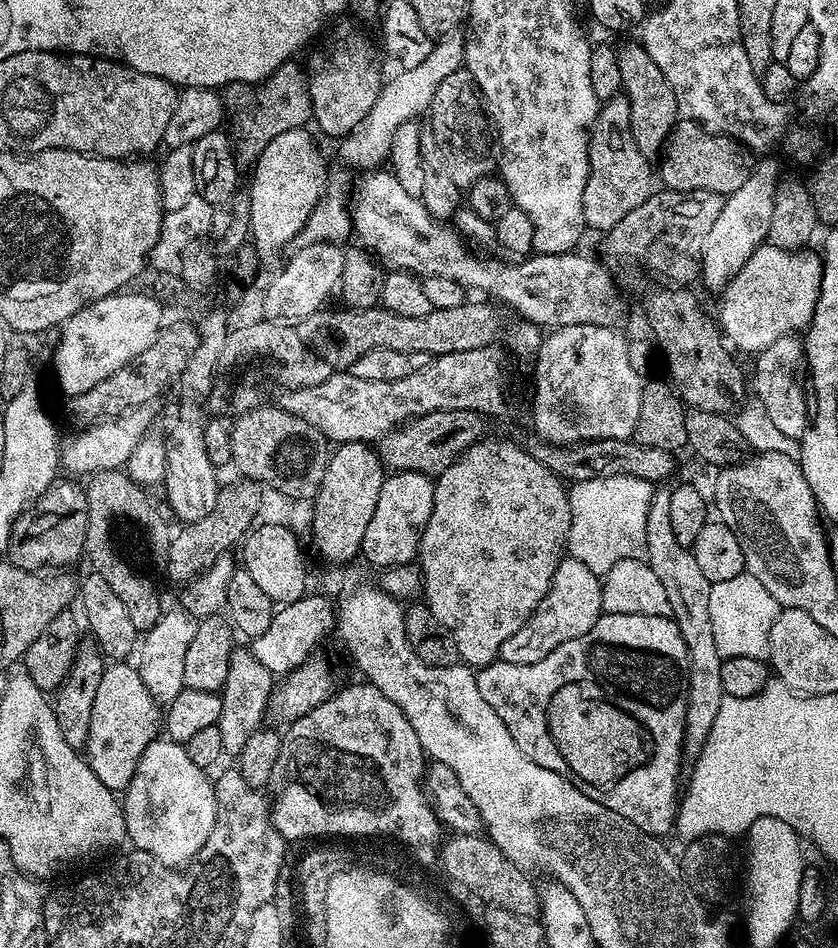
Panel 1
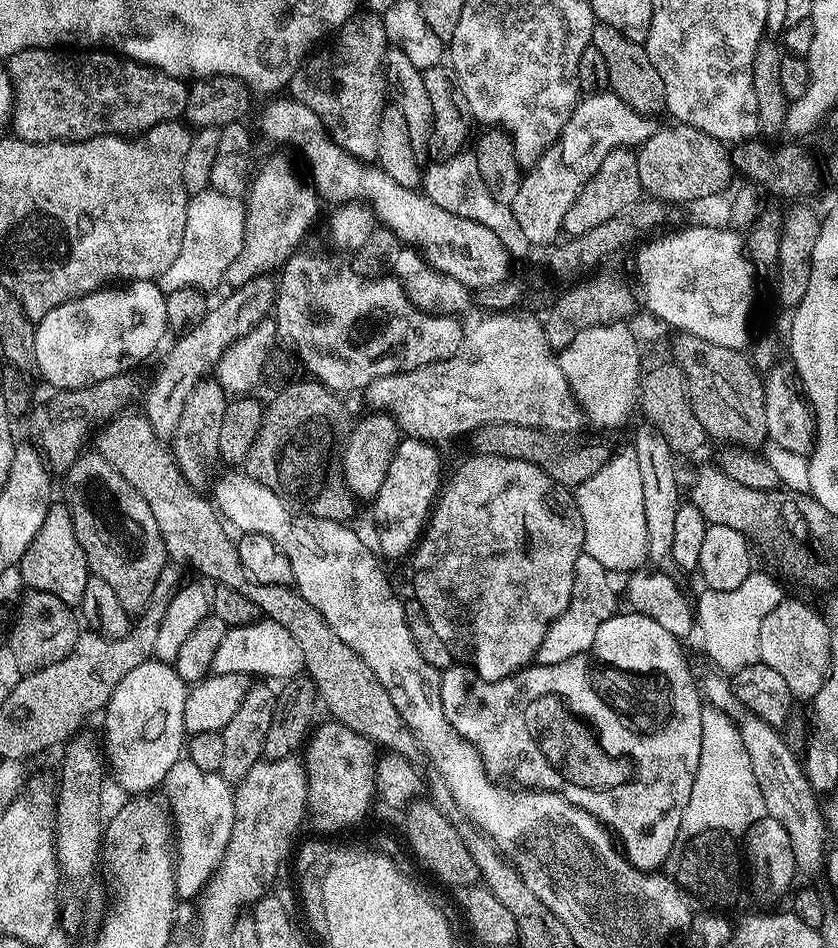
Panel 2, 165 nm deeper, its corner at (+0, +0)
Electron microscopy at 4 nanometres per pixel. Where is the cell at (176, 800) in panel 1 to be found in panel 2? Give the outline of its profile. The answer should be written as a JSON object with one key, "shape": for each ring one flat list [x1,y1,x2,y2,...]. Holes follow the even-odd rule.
{"shape":[[186,758,170,766,162,785,168,794,167,804,173,813,175,825,178,827,178,859,176,860,176,895,199,897,205,885,212,879,213,873,220,867,226,846,230,842,230,834,234,830,234,788,227,784,219,772,203,772]]}

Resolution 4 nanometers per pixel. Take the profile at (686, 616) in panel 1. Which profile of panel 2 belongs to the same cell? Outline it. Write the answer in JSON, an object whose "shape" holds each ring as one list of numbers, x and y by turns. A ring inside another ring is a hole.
{"shape":[[641,423,641,428,633,434,630,440,630,447,636,451,638,458,638,471,642,473,642,506,646,506,646,534,648,535,648,558,653,565,660,566,663,560,667,561,672,555,674,546,674,517,678,515,678,510,682,503,680,497,680,484,676,481,676,460,677,457,670,450,666,438,658,429,653,428,651,424]]}

